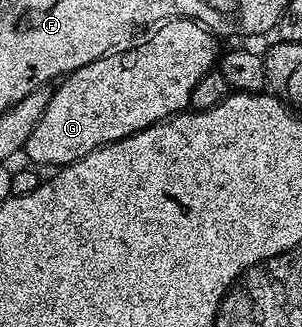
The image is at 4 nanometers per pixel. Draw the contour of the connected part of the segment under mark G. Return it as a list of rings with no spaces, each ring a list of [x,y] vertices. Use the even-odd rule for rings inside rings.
[[[168,19],[150,34],[154,33],[155,35],[148,36],[146,40],[143,38],[133,49],[127,50],[123,63],[121,54],[108,54],[103,59],[76,69],[53,88],[47,108],[24,148],[24,154],[31,159],[27,159],[31,164],[39,168],[64,168],[106,143],[120,141],[189,108],[196,81],[200,81],[200,77],[204,77],[204,73],[208,73],[217,64],[220,54],[219,40],[214,32],[192,19]]]

